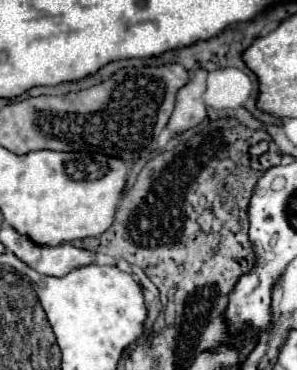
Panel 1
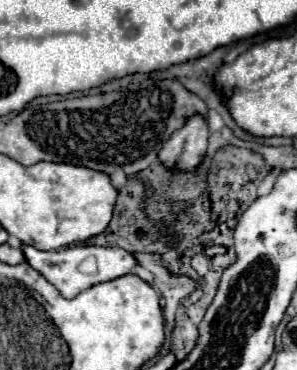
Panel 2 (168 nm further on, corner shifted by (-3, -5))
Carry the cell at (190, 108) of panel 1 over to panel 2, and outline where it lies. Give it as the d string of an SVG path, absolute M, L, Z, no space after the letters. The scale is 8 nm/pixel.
M195 114L185 120L185 126L175 130L167 144L159 152L159 160L169 168L195 170L207 150L209 128L201 114Z

